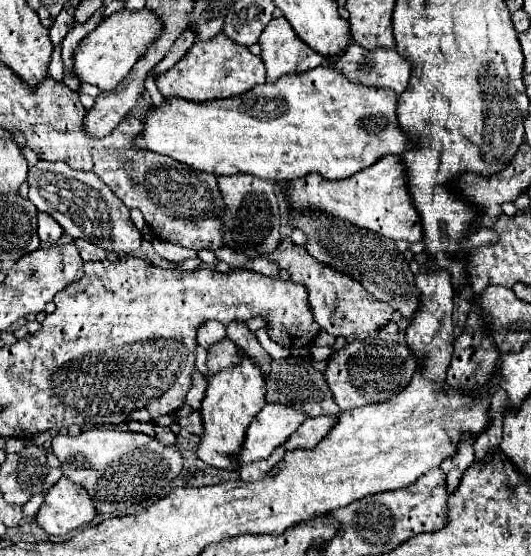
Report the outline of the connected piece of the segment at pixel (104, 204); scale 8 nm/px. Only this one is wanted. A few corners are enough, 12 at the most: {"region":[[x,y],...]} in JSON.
{"region":[[29,169],[29,201],[67,235],[135,253],[129,209],[95,173]]}

